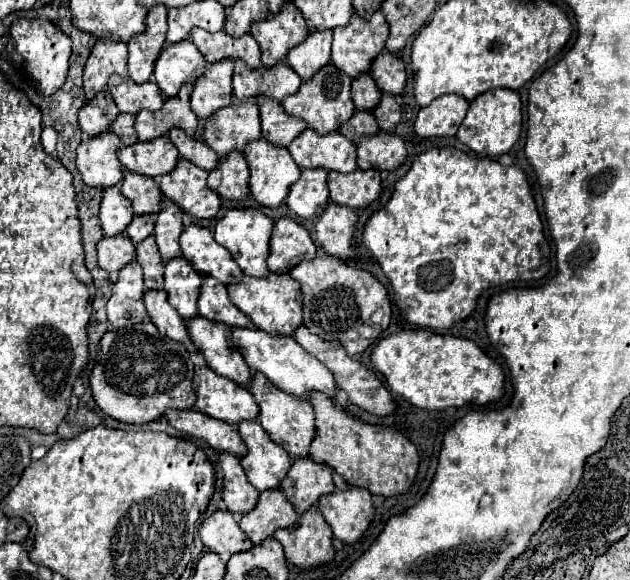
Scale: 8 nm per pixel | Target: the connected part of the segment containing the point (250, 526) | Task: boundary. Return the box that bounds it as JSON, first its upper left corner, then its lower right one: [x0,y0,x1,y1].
[241,490,297,544]

